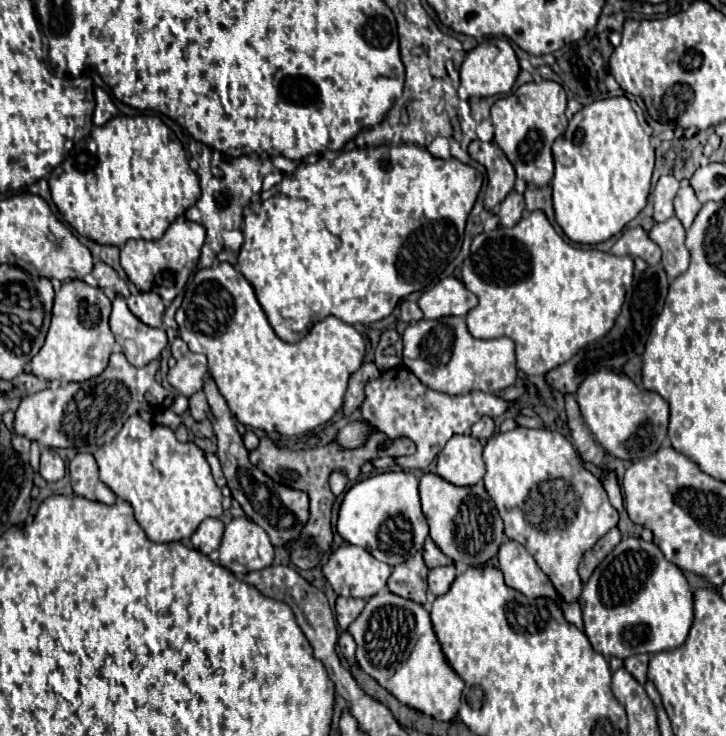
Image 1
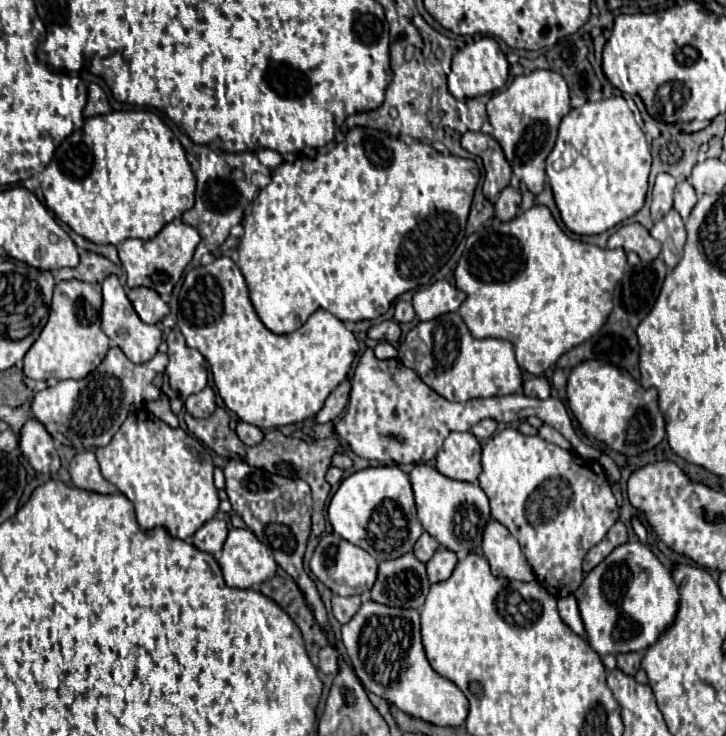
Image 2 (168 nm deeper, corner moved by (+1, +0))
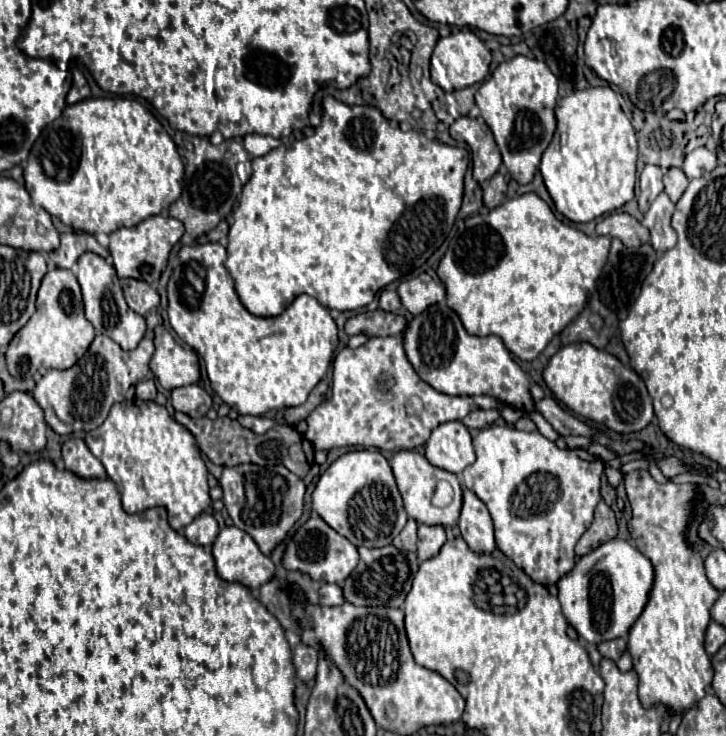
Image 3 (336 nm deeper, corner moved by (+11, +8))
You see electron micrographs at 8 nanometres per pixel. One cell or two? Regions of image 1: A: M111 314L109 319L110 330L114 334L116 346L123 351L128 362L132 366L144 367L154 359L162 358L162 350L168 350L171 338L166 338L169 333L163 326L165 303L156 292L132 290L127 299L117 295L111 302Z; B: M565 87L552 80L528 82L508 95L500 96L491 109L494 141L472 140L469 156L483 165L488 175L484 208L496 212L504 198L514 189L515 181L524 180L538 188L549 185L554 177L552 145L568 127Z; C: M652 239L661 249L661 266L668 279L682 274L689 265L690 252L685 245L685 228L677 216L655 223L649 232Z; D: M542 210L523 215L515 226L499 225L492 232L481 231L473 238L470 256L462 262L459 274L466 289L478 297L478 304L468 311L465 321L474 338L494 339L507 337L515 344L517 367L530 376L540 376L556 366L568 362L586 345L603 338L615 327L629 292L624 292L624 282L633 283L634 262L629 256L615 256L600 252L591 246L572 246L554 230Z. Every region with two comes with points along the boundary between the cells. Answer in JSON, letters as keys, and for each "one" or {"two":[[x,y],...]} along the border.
{"A":{"two":[[127,299],[127,307],[140,320],[153,327],[161,327]]},"B":{"two":[[494,141],[503,151],[517,177]]},"C":"one","D":"one"}

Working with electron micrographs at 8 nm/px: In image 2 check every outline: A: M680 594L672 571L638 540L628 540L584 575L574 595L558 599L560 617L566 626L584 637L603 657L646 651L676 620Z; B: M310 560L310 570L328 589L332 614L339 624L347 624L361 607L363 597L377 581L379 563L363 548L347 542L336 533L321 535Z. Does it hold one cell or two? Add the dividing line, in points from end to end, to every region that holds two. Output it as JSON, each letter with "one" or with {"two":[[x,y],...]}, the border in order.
{"A":{"two":[[574,595],[576,608],[583,625],[584,636]]},"B":{"two":[[331,595],[348,596],[358,594],[362,597]]}}

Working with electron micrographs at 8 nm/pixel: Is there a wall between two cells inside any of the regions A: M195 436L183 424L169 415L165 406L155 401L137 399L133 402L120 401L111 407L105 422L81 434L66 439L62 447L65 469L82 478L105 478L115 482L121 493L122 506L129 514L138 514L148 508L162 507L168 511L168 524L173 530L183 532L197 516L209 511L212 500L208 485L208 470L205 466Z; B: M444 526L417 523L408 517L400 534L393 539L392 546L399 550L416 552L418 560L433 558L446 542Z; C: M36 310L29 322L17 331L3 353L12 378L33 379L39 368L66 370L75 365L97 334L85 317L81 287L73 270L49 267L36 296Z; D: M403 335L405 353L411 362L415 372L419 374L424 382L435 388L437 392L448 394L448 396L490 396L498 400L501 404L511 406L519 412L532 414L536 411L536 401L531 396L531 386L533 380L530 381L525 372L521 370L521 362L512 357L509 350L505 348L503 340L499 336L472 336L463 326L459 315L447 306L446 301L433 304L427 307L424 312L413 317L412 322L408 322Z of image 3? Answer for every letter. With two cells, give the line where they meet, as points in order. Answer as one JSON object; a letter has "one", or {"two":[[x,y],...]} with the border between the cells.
{"A":{"two":[[82,434],[88,449],[103,466],[107,476]]},"B":{"two":[[418,523],[416,529],[416,551]]},"C":"one","D":"one"}

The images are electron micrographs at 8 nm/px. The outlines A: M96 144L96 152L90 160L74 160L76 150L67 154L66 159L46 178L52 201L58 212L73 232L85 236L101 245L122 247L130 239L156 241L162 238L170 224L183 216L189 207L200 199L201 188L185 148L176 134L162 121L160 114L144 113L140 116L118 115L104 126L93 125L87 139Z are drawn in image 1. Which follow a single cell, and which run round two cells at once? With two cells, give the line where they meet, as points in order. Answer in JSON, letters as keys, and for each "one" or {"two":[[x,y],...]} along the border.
{"A":"one"}

